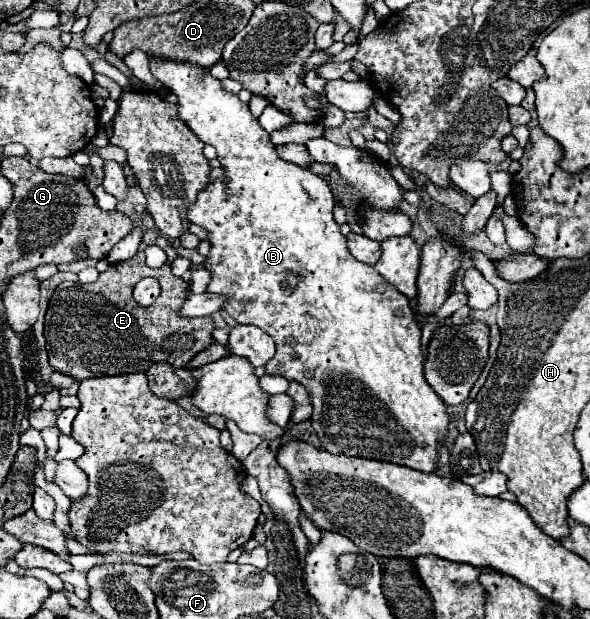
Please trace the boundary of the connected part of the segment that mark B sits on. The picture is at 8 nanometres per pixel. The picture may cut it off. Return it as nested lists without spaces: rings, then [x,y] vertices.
[[[152,57],[150,59],[150,71],[172,93],[178,95],[178,105],[180,105],[180,109],[178,109],[180,113],[178,115],[186,121],[188,127],[192,127],[192,131],[204,143],[210,143],[210,145],[216,147],[218,159],[220,159],[222,167],[226,169],[222,179],[212,181],[206,189],[202,189],[198,193],[196,203],[192,203],[190,211],[188,211],[188,221],[190,223],[202,225],[204,229],[210,231],[212,251],[206,257],[206,269],[212,273],[212,281],[210,281],[208,293],[224,293],[230,299],[224,309],[238,323],[256,325],[256,327],[266,331],[276,341],[278,353],[270,359],[270,363],[266,363],[266,373],[282,375],[288,381],[300,381],[300,383],[304,383],[308,387],[310,397],[312,397],[312,405],[314,405],[314,413],[312,413],[310,421],[312,421],[312,427],[316,429],[316,433],[318,433],[318,437],[322,441],[322,449],[326,449],[330,453],[352,455],[352,457],[390,461],[390,463],[406,465],[406,467],[422,471],[422,473],[434,473],[438,469],[438,461],[440,461],[440,455],[438,455],[440,445],[446,445],[450,415],[446,413],[444,401],[434,393],[434,389],[424,379],[424,355],[422,355],[422,349],[420,349],[420,337],[422,337],[420,325],[414,319],[414,313],[410,309],[410,301],[394,285],[390,285],[372,265],[356,261],[354,255],[348,251],[348,241],[340,233],[340,225],[334,221],[334,215],[332,215],[334,197],[332,197],[332,191],[328,187],[328,181],[318,177],[318,175],[314,175],[312,171],[308,171],[304,167],[298,167],[294,163],[288,163],[288,161],[280,159],[276,155],[276,147],[270,141],[270,133],[264,131],[260,127],[260,123],[252,117],[248,105],[242,103],[238,99],[238,95],[224,91],[220,81],[214,79],[208,69],[200,69],[198,65],[192,65],[192,63],[178,63],[178,61],[170,61],[170,59]]]

